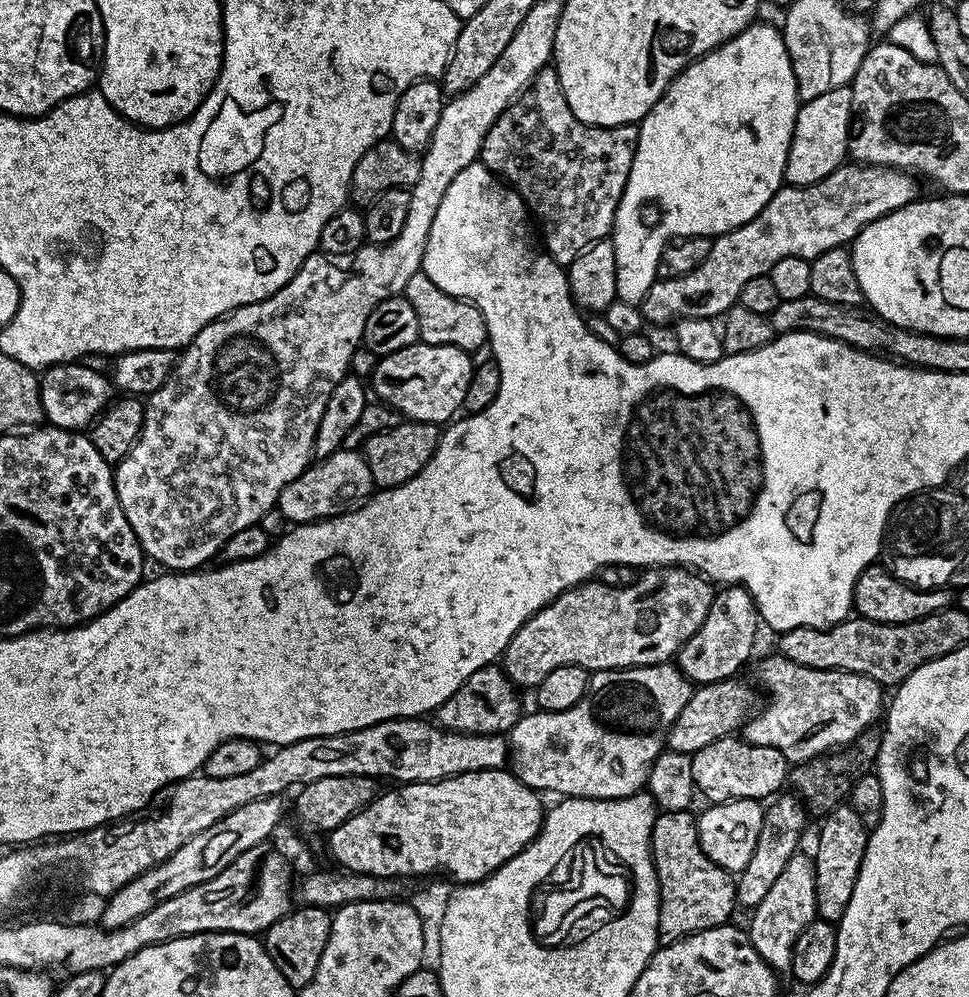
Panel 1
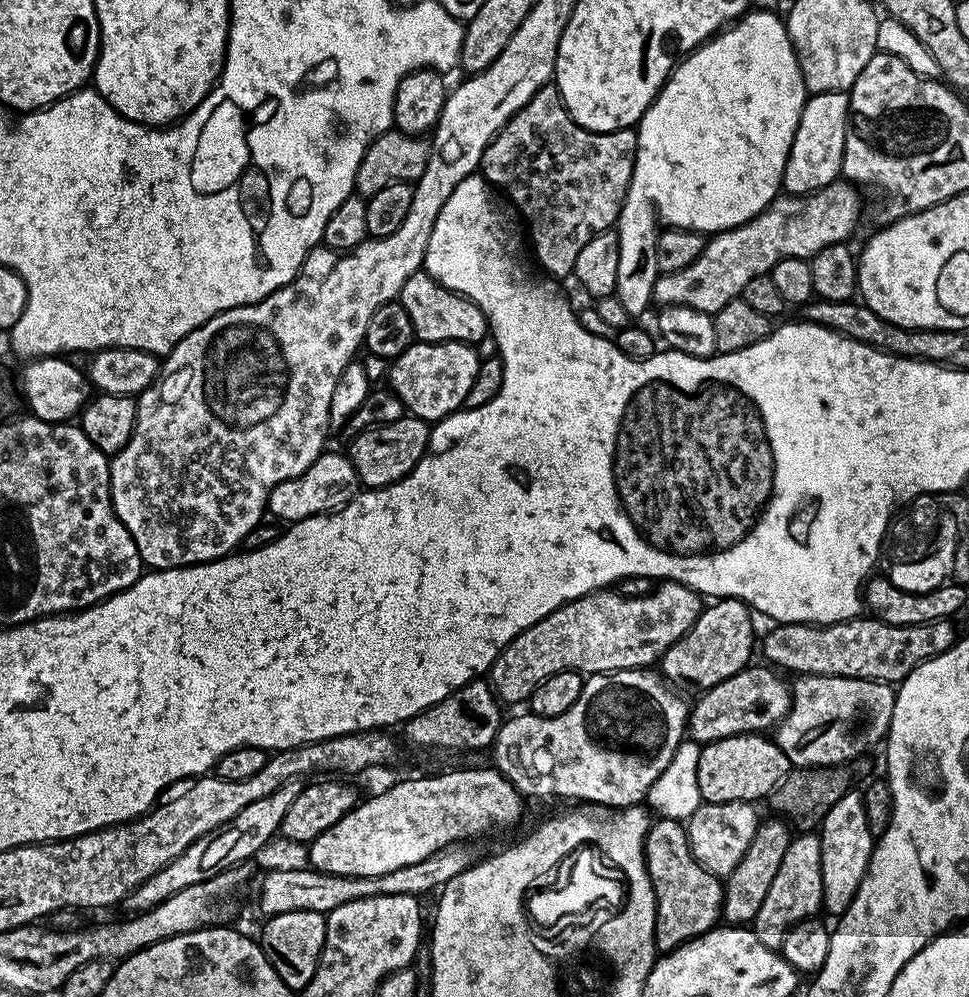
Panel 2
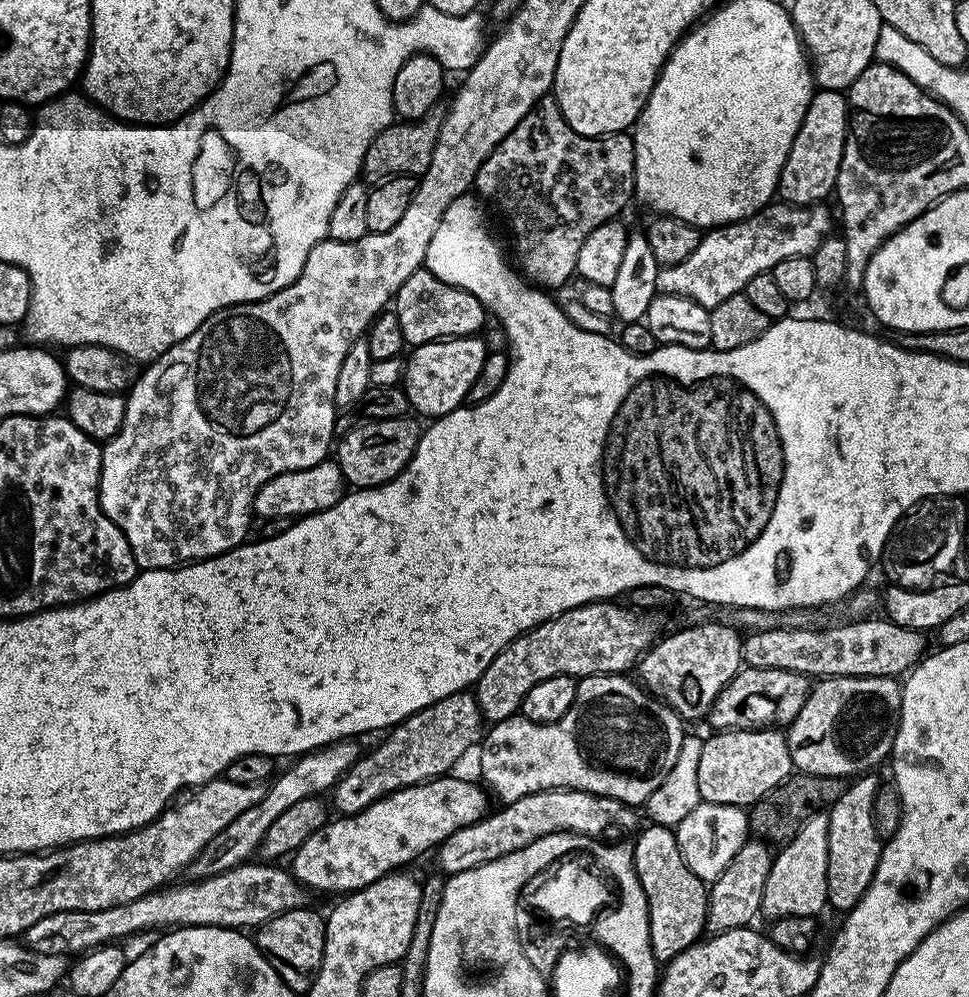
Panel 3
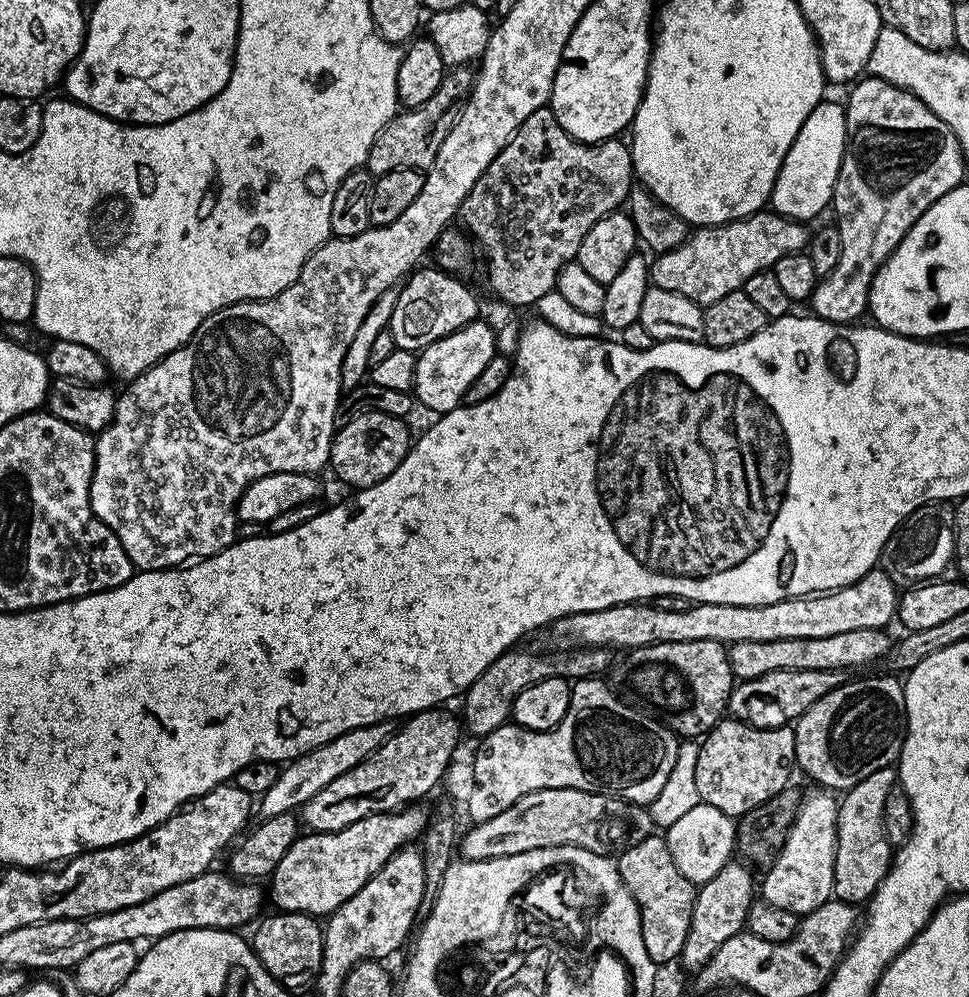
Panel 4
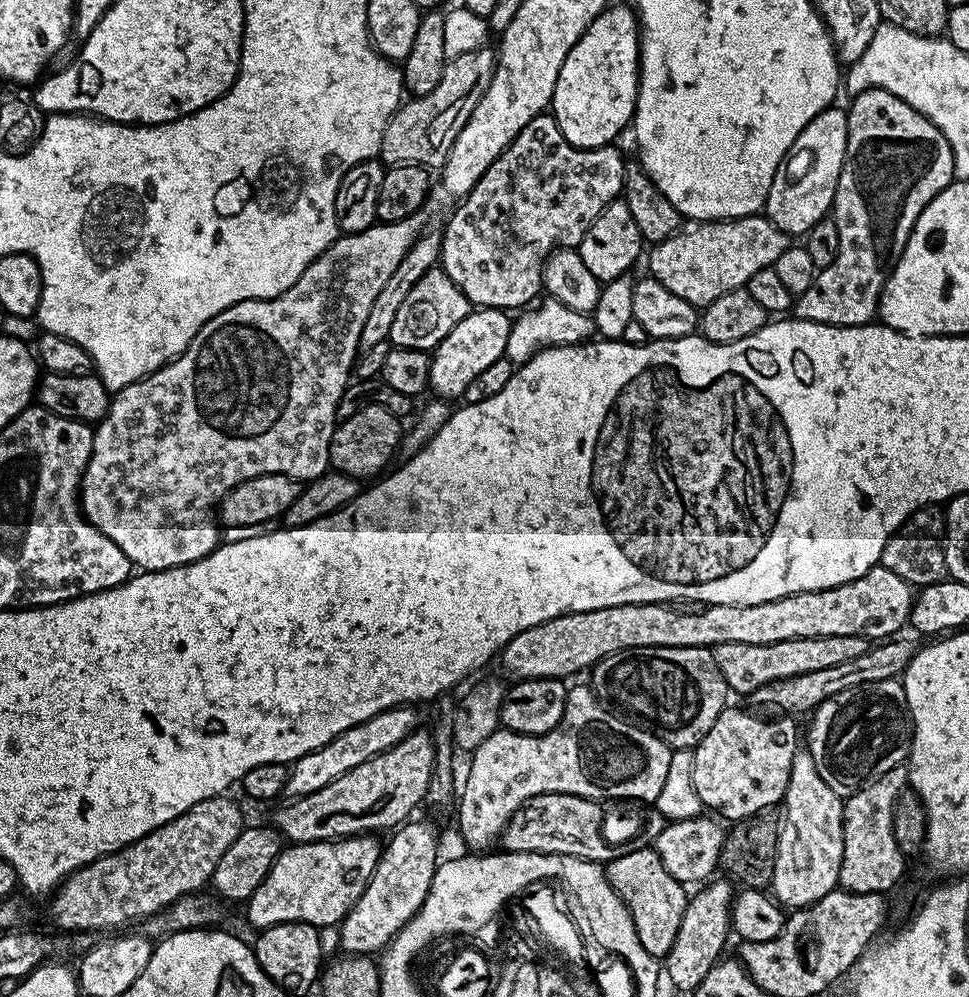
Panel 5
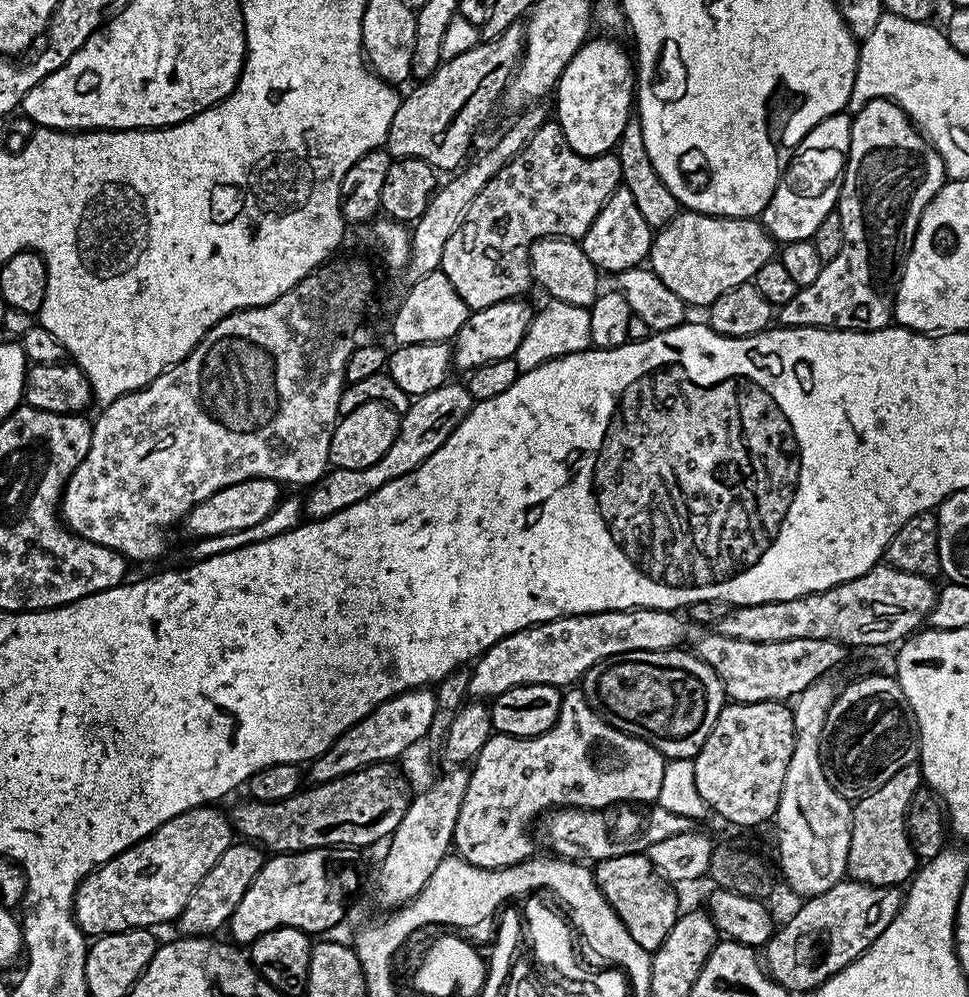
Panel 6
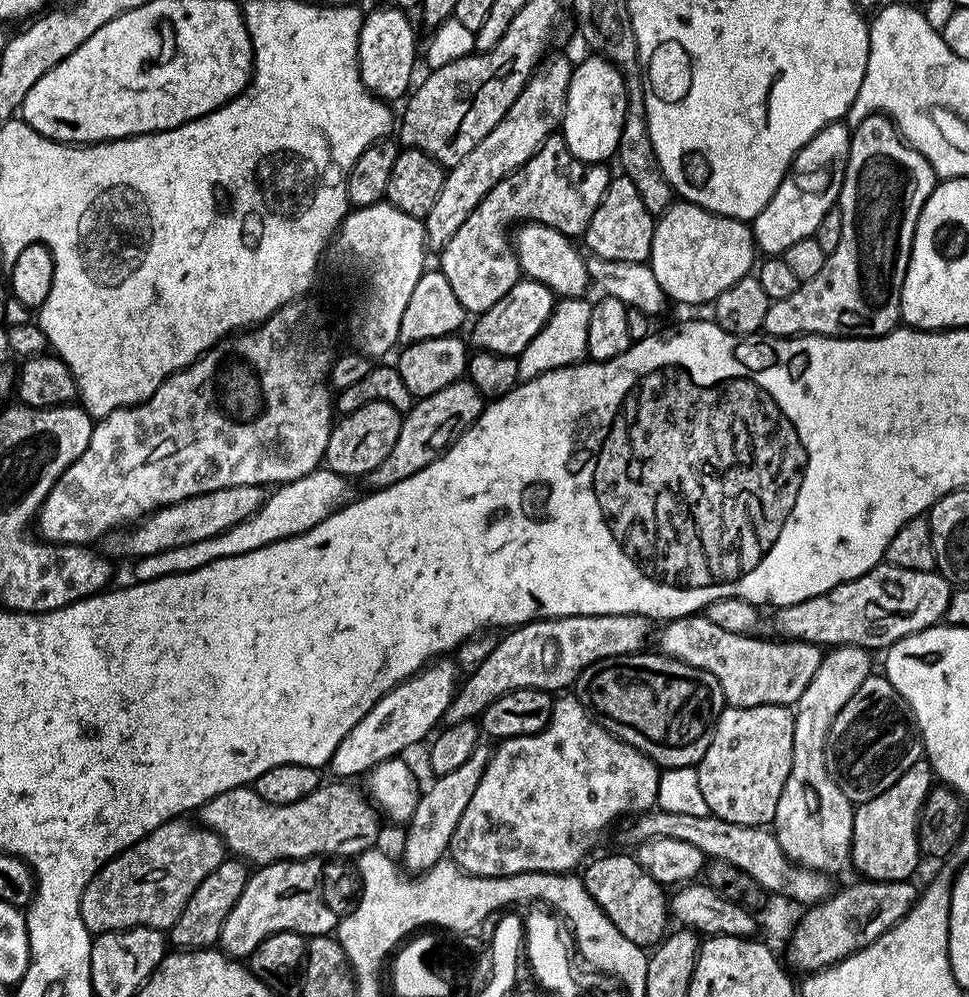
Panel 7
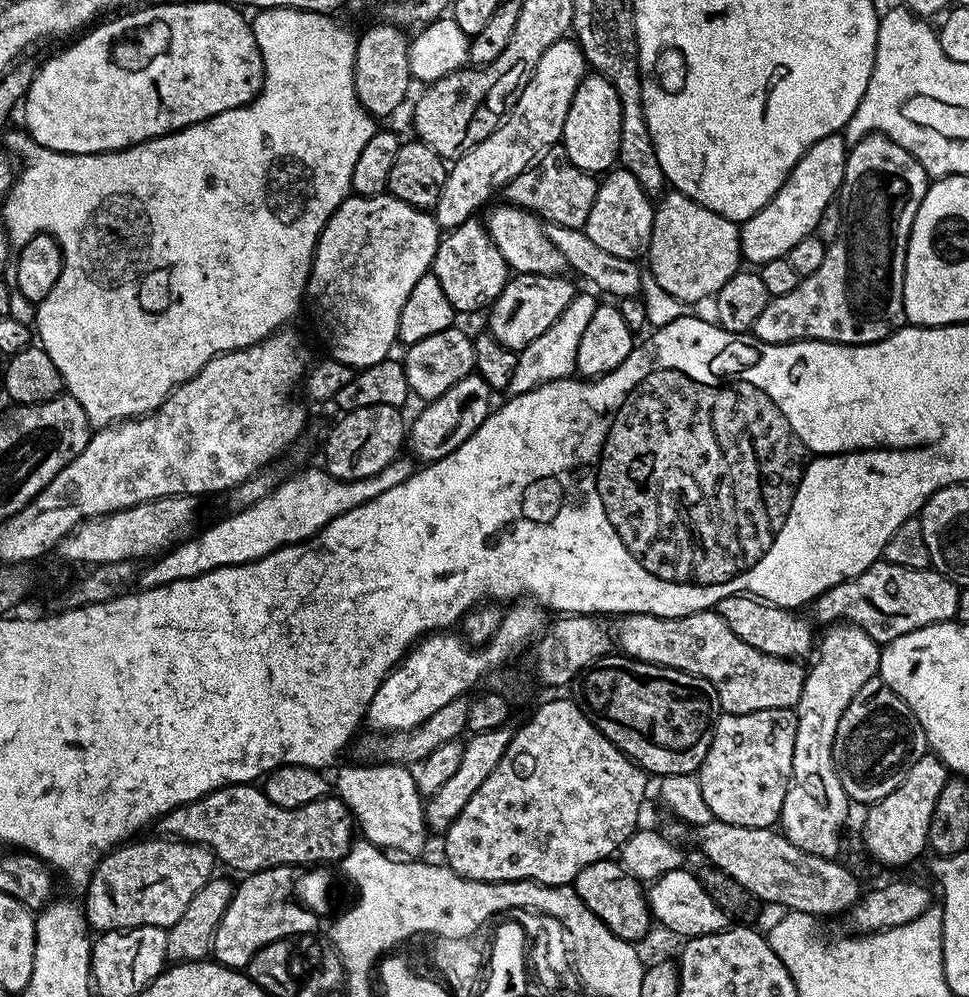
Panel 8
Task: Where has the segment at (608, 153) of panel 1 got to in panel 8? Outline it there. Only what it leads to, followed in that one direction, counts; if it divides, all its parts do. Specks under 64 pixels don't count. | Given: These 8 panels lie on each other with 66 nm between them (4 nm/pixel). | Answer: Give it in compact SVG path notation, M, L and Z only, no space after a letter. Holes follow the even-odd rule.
M563 146L548 149L531 168L518 174L503 189L502 196L507 203L524 208L535 214L541 221L583 228L586 218L590 218L590 206L594 206L598 180L591 172L583 172L569 162ZM473 218L451 229L436 247L430 269L431 275L442 282L442 290L446 298L450 298L450 306L460 314L487 309L499 298L510 279L508 263L502 258L498 246L494 246L487 227L478 221Z

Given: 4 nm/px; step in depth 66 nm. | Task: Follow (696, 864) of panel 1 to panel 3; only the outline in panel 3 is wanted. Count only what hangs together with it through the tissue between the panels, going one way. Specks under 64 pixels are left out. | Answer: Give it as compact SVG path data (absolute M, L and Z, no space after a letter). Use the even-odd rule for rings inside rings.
M649 823L647 827L639 829L635 837L636 844L631 845L632 861L648 903L652 953L656 961L667 962L697 943L705 933L709 885L700 880L698 874L690 870L690 866L684 864L682 850L678 850L676 833L669 825Z

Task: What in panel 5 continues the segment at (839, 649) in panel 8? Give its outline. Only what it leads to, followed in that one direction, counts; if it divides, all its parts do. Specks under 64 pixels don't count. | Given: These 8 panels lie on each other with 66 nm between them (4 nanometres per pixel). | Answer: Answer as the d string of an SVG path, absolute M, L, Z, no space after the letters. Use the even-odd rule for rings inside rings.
M797 750L790 770L790 782L782 801L788 807L788 813L780 824L780 841L778 854L774 858L774 878L770 885L773 897L785 909L795 910L818 902L826 894L830 894L840 883L838 870L842 866L842 842L844 841L844 800L822 782L818 774L818 766L806 750Z

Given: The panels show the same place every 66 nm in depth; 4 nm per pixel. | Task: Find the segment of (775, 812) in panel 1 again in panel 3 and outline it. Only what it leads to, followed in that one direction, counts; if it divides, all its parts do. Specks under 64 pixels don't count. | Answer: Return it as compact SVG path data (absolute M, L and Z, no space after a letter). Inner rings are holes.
M749 838L738 850L738 854L730 858L730 866L726 866L726 870L722 870L722 874L711 881L708 890L706 928L709 933L749 927L753 923L752 919L761 915L762 894L766 890L766 878L770 878L773 859L773 849L759 838Z

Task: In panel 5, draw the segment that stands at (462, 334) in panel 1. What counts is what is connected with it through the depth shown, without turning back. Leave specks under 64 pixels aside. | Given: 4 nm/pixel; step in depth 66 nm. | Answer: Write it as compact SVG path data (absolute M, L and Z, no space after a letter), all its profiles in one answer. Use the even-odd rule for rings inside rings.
M443 267L431 268L422 278L418 278L418 283L414 285L414 290L406 294L402 306L398 309L398 314L394 318L394 326L390 326L388 340L397 348L422 348L431 350L466 318L470 311L470 305L466 294L454 286L454 282L444 273Z

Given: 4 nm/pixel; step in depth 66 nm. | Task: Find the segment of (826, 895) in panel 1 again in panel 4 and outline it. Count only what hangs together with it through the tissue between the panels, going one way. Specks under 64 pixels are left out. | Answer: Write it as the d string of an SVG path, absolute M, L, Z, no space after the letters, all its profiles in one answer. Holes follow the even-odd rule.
M895 767L874 770L867 778L862 778L858 786L847 789L839 797L836 809L836 853L834 854L834 886L833 897L843 903L855 906L863 905L872 899L878 890L882 878L886 878L889 868L892 866L894 855L893 845L888 843L884 827L882 826L882 806L886 802L886 794L890 794L892 788L897 787L898 772Z

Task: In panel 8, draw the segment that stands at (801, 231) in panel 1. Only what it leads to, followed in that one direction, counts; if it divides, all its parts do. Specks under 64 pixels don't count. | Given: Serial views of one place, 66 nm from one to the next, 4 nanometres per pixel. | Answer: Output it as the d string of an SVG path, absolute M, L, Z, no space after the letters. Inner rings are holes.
M668 190L659 197L652 213L652 237L646 253L646 261L652 267L651 279L666 290L674 298L682 302L688 300L704 300L715 297L732 275L741 271L742 257L740 254L740 230L735 220L722 218L722 214L714 214L706 206L694 202L686 194Z

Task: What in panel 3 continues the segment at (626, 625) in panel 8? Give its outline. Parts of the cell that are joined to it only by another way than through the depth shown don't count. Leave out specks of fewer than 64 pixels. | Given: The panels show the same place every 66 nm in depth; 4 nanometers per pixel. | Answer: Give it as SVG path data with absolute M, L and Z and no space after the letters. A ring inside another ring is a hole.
M887 618L849 619L833 628L777 626L743 637L744 664L758 670L790 670L809 678L830 676L891 676L900 678L926 655L925 633L898 626Z

